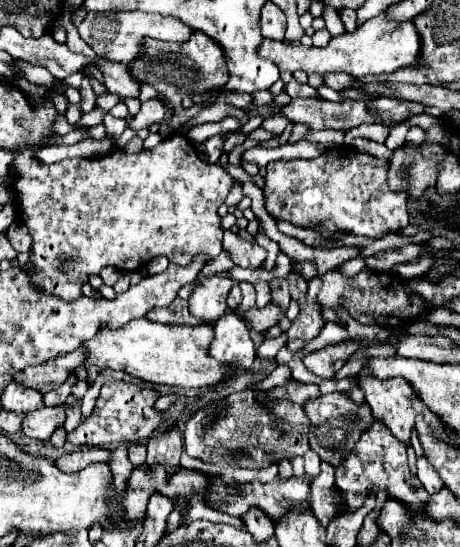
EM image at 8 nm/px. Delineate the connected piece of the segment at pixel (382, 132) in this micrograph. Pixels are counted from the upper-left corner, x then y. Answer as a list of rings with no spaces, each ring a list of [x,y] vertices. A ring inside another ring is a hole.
[[[361,125],[361,127],[353,127],[349,129],[349,135],[345,135],[345,145],[351,145],[353,139],[357,137],[365,137],[365,139],[373,139],[377,143],[385,143],[389,131],[383,125]]]

